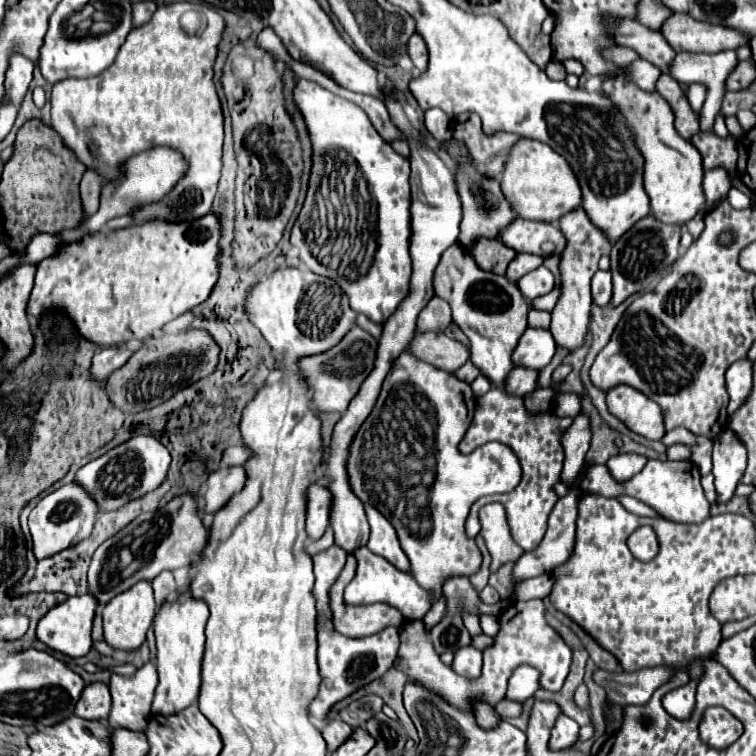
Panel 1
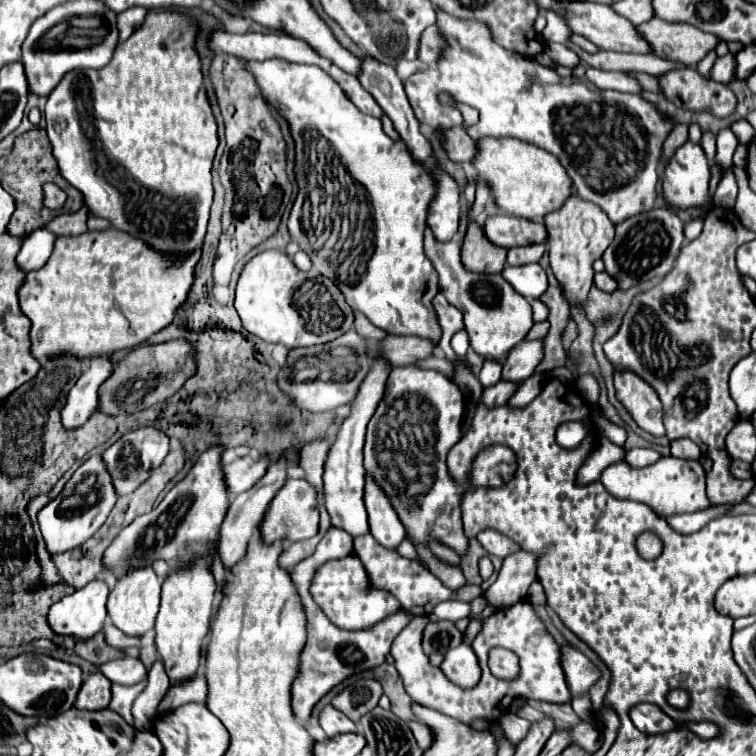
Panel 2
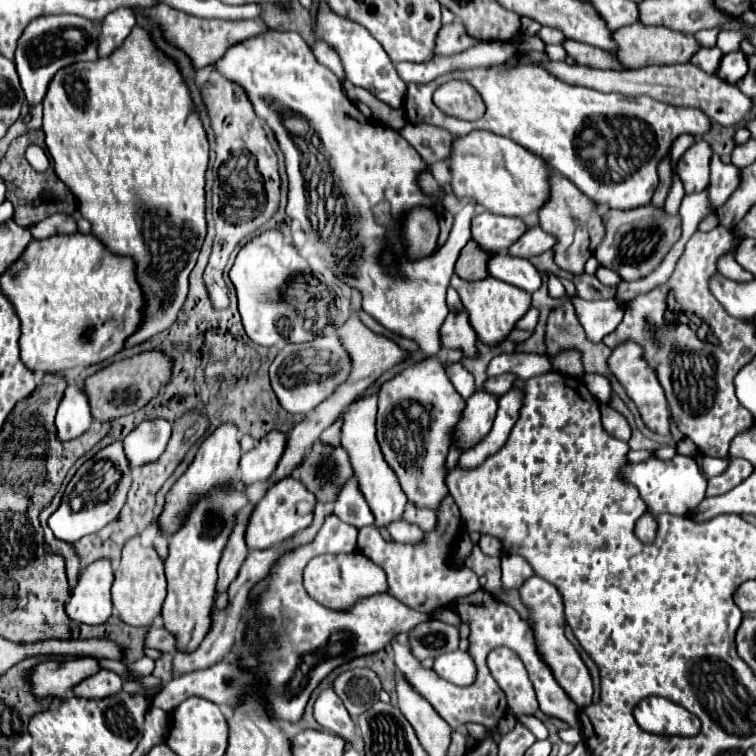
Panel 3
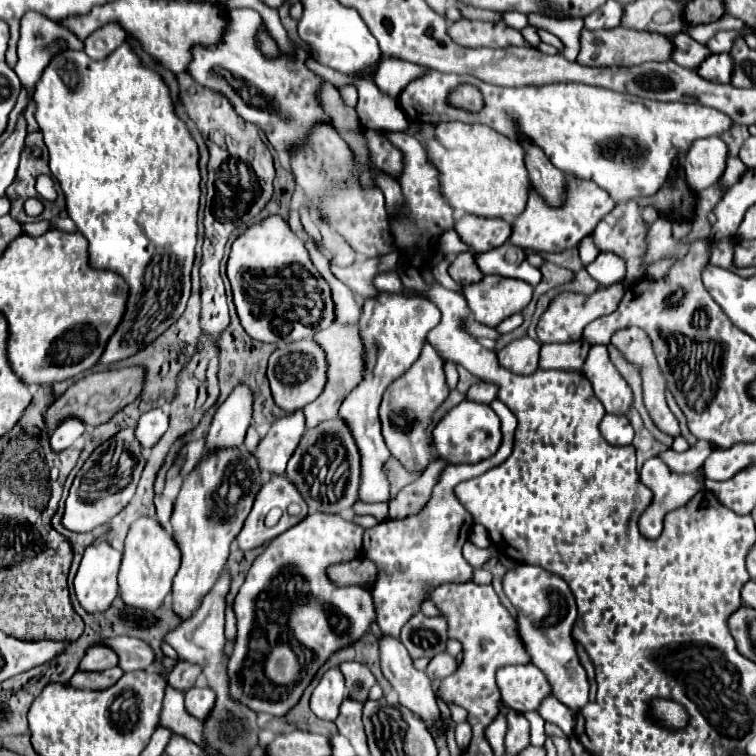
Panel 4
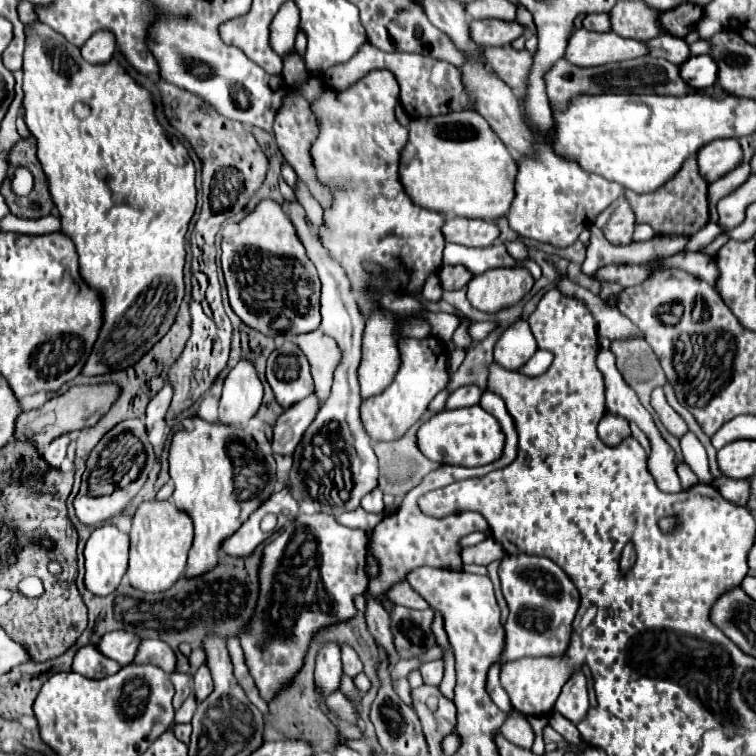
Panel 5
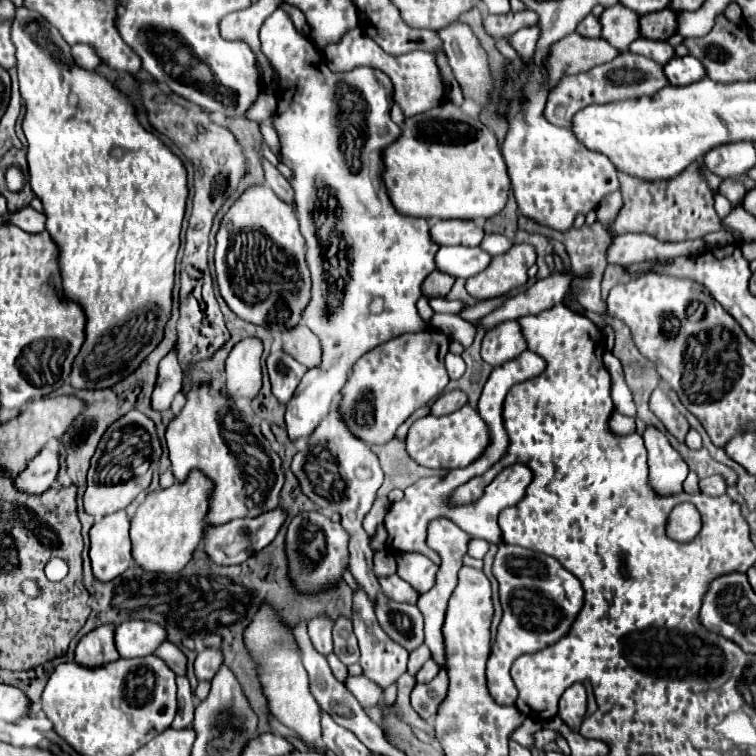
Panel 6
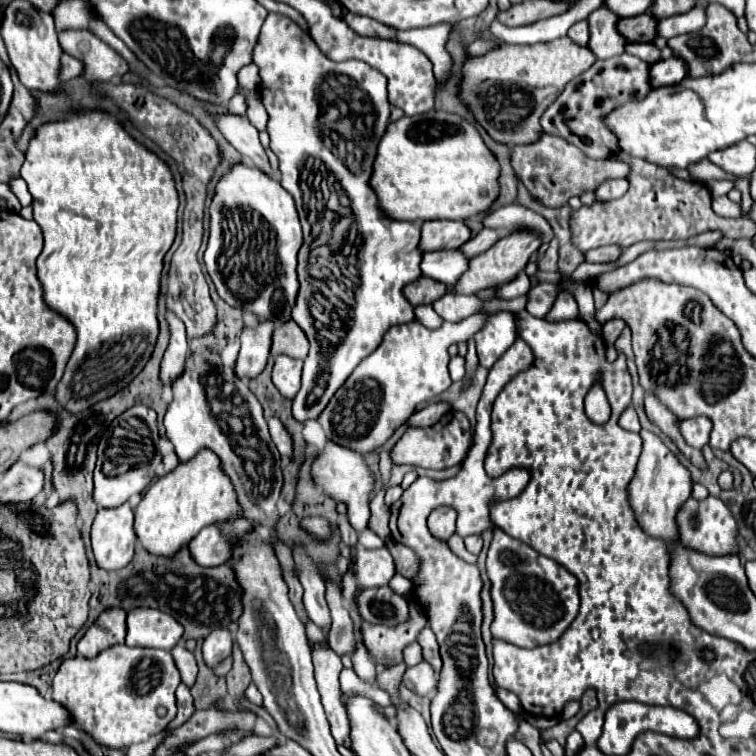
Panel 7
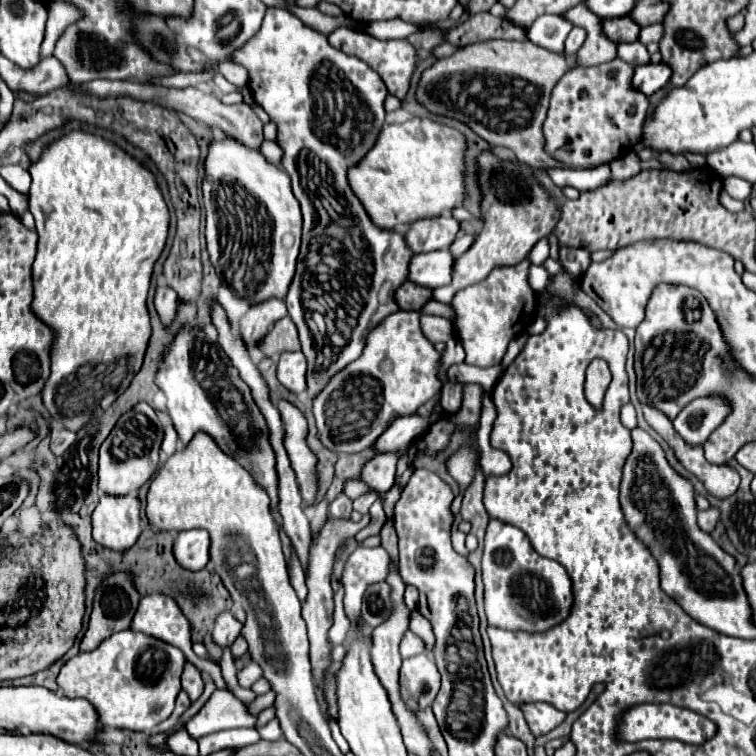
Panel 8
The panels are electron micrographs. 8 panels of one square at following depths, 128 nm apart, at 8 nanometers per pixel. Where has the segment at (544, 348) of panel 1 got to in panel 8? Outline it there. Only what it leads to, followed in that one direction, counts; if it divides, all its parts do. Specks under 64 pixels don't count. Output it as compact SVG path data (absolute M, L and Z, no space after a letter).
M412 414L412 416L406 416L406 418L398 418L398 422L392 422L390 430L386 430L386 434L382 434L382 438L374 446L380 452L402 450L402 448L406 448L406 444L410 444L422 432L426 432L428 426L430 426L430 420L422 418L418 414Z

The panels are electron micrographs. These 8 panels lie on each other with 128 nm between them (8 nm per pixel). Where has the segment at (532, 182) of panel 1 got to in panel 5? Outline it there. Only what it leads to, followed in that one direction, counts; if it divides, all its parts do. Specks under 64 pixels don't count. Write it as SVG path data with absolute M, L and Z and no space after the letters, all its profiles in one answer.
M452 112L412 120L400 174L406 192L418 206L462 218L502 218L514 200L516 172L516 160L480 114Z

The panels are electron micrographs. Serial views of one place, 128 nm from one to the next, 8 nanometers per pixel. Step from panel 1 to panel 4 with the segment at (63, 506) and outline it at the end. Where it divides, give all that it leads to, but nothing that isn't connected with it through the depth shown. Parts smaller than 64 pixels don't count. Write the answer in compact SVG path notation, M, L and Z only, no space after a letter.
M134 428L122 430L114 438L100 444L84 462L84 466L78 470L70 486L62 526L70 532L90 532L98 526L104 526L110 518L114 518L134 496L138 478L142 474L140 456L142 448L134 438Z

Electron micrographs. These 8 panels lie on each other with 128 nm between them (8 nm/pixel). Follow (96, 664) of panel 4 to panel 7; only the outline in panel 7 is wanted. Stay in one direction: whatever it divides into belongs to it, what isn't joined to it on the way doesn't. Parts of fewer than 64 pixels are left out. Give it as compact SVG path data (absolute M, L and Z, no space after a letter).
M132 610L126 624L126 646L170 650L182 638L182 626L162 610Z

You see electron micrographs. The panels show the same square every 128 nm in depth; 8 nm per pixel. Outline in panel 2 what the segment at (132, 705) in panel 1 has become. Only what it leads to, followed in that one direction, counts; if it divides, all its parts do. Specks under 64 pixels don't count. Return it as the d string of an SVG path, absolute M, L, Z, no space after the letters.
M146 678L138 684L132 686L122 686L122 684L112 684L112 702L110 702L110 710L118 712L130 726L134 726L134 718L132 718L132 704L136 700L136 696L144 690L146 686Z

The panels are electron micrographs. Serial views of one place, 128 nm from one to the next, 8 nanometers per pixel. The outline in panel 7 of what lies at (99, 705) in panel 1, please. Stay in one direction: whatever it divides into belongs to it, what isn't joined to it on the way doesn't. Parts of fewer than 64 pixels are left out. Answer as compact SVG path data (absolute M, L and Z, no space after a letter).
M122 608L106 610L98 616L98 620L86 630L82 640L78 642L78 654L84 658L94 658L102 650L122 644L126 636L126 612Z

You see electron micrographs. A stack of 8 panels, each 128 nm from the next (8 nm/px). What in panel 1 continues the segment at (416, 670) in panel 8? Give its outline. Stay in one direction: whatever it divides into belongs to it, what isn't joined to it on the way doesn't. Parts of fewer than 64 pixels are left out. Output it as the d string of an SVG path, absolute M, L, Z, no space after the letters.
M466 646L462 650L458 650L454 654L454 662L452 668L466 676L466 678L478 678L480 670L482 670L482 652L476 650L474 646Z

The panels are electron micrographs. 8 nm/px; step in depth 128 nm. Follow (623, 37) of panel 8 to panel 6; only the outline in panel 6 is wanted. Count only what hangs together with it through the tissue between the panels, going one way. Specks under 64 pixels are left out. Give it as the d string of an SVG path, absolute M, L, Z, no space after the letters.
M664 8L660 12L652 12L652 14L644 14L640 18L640 30L644 38L650 40L668 40L670 36L676 34L676 26L678 26L678 12Z

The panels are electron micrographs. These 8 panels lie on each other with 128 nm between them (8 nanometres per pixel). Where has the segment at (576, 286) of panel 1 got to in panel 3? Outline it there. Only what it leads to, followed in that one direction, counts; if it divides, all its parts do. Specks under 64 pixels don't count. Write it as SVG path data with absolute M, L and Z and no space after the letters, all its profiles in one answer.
M550 172L550 184L552 184L552 196L546 206L542 206L540 214L540 228L548 234L554 234L556 244L554 244L554 262L574 274L580 276L584 274L584 264L590 256L594 256L594 250L602 242L606 230L602 222L602 208L598 208L586 194L582 194L570 180L566 180L558 172Z

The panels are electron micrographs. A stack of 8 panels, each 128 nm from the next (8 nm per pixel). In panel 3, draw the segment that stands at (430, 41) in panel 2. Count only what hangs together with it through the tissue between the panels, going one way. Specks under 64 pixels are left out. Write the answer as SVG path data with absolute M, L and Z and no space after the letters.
M454 20L452 24L440 28L440 32L436 36L434 54L436 56L452 56L452 54L458 54L458 52L474 46L474 44L478 44L478 42L470 40L466 30L462 30L462 22Z

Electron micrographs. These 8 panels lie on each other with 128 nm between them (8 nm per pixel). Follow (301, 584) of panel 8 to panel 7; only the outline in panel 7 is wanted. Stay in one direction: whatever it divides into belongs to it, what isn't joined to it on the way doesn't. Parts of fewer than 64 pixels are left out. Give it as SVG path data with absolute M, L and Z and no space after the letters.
M308 618L308 624L306 626L306 635L312 642L325 643L327 642L327 635L319 630L319 628Z

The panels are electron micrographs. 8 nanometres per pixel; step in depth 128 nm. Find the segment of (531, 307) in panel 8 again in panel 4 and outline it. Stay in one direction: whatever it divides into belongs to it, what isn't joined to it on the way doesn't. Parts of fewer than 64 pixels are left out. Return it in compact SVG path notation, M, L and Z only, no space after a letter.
M520 338L498 352L498 362L502 368L514 374L534 374L538 370L540 344L532 338Z

